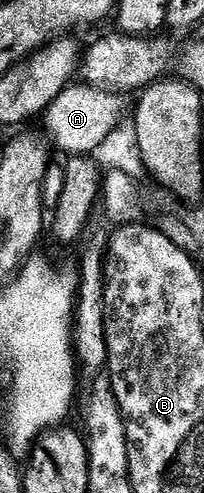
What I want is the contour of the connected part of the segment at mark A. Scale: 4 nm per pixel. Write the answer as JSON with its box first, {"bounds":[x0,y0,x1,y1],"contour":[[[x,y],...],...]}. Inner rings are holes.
{"bounds":[43,81,125,156],"contour":[[[77,81],[65,87],[43,116],[43,122],[49,126],[48,134],[56,150],[58,147],[59,150],[65,151],[66,156],[96,152],[97,147],[107,140],[112,131],[122,126],[125,103],[121,99],[124,98],[118,92],[107,91],[104,87],[91,87],[84,81]]]}

